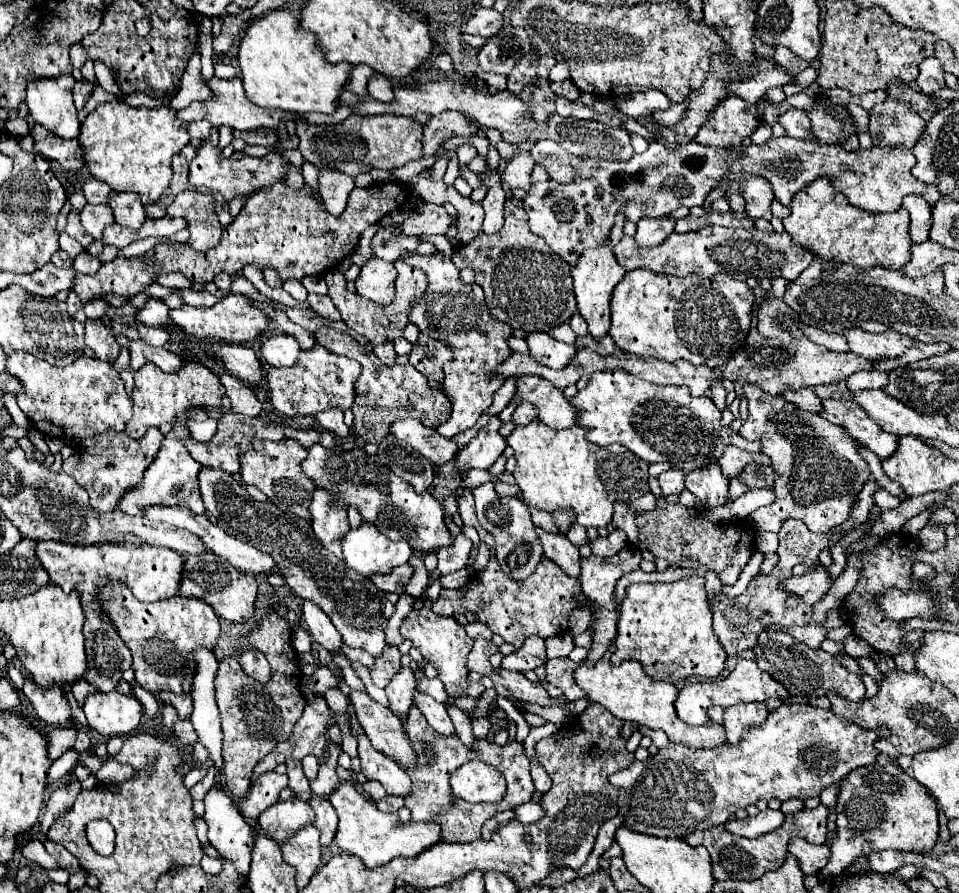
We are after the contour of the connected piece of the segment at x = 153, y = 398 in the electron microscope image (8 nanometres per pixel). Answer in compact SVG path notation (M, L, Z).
M190 362L190 366L182 366L178 374L166 374L158 370L158 366L146 364L138 372L134 372L134 384L136 384L134 394L132 394L134 416L128 420L124 428L124 432L134 440L140 440L148 428L160 426L164 422L174 422L178 416L194 408L206 410L206 414L216 420L222 416L224 390L222 390L220 378L212 370L208 370L204 364Z

